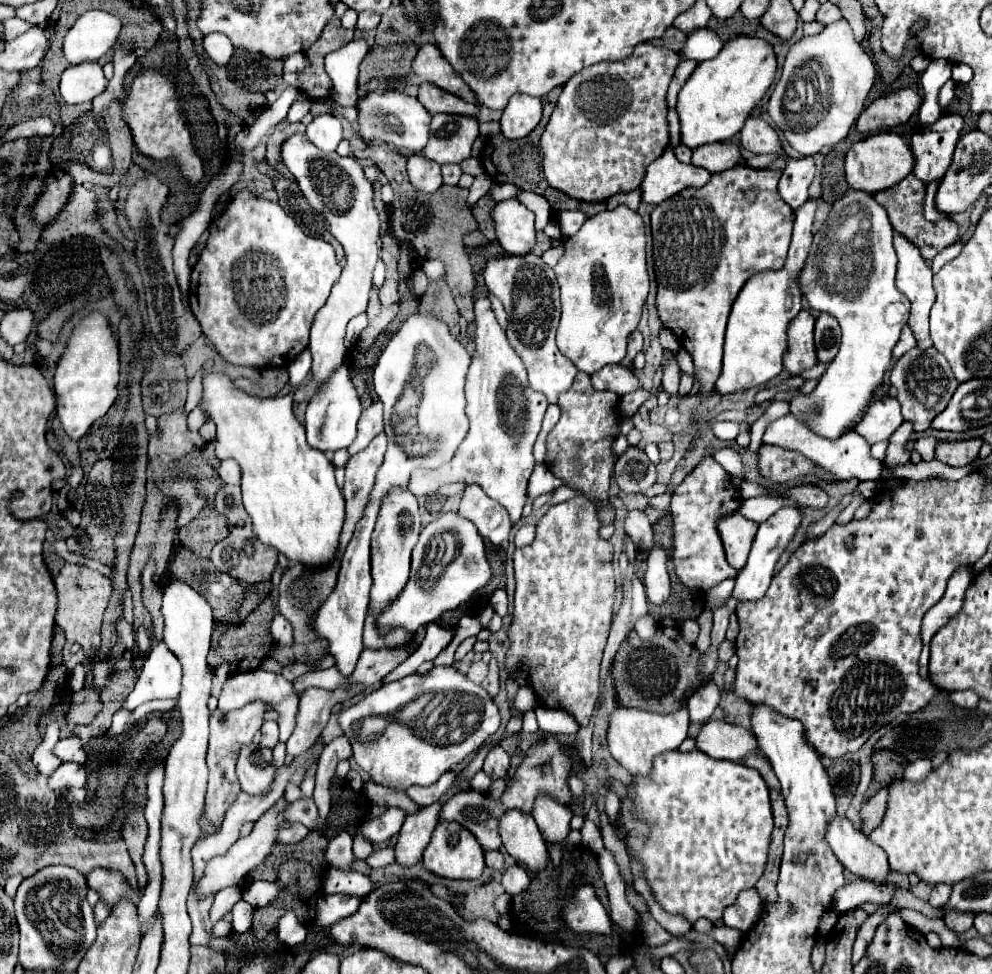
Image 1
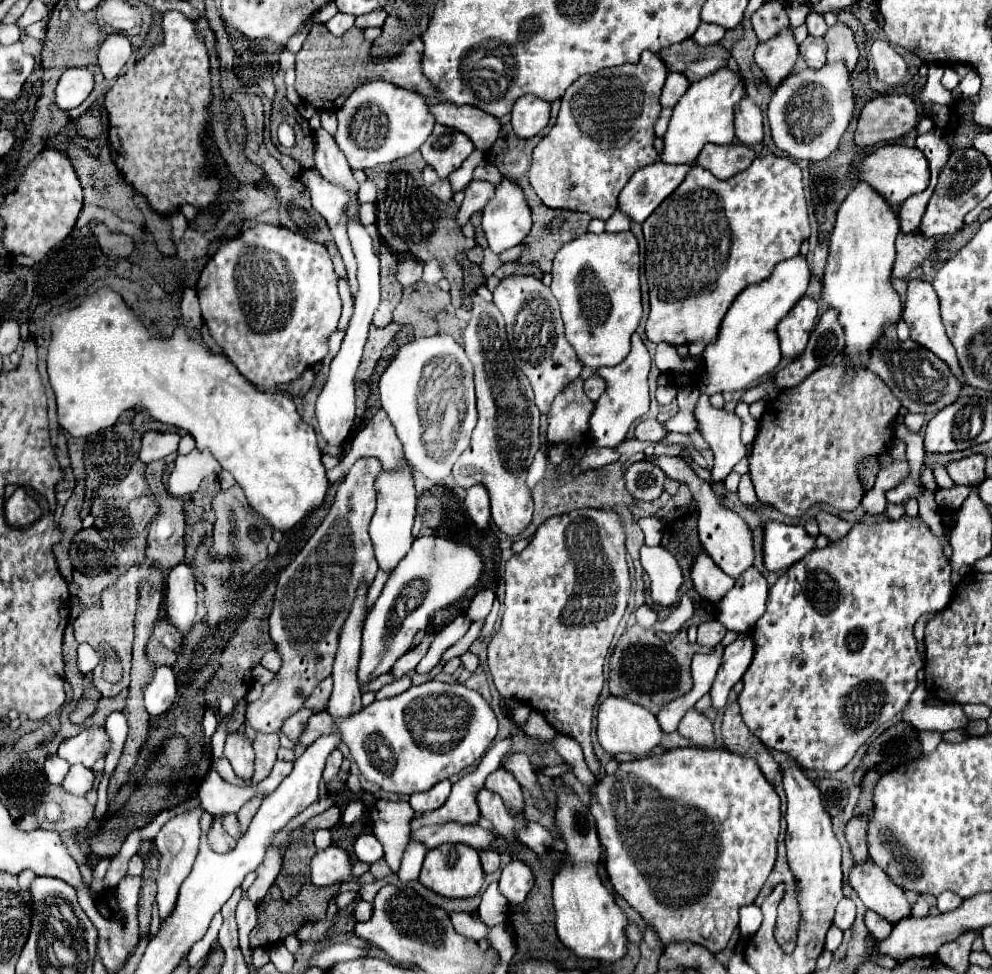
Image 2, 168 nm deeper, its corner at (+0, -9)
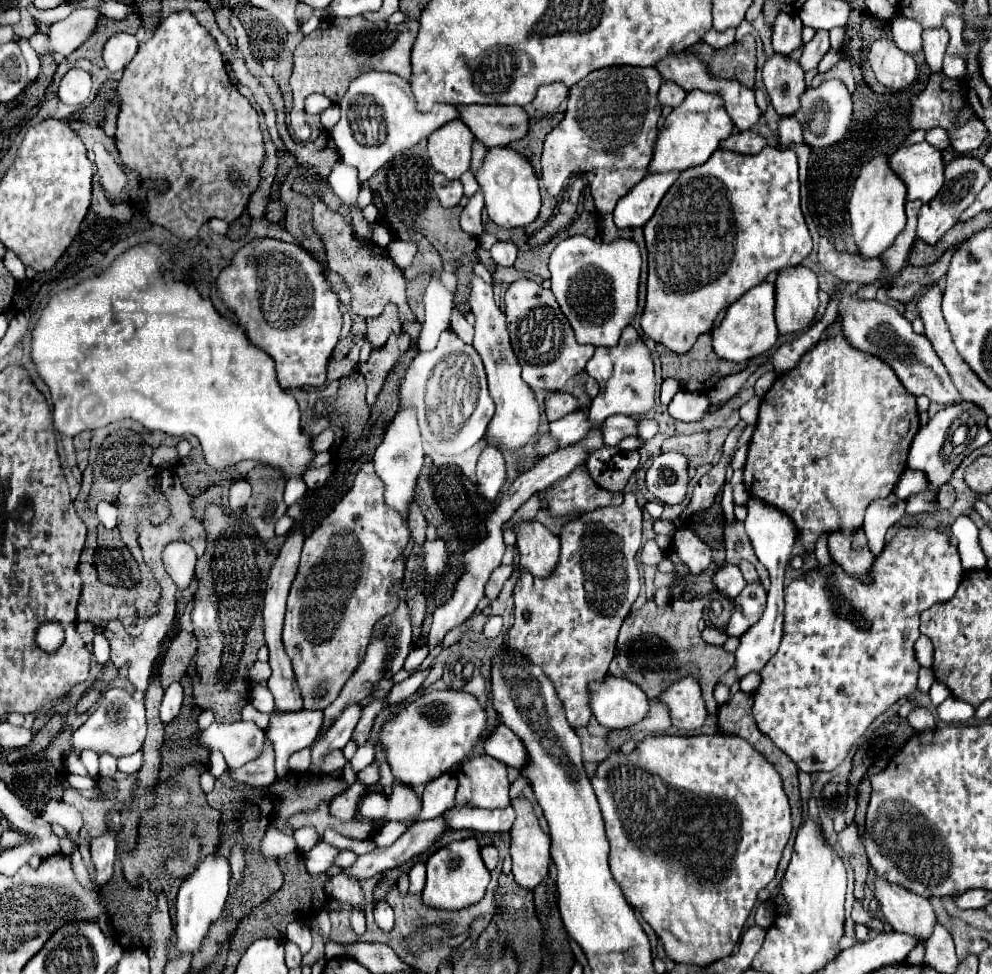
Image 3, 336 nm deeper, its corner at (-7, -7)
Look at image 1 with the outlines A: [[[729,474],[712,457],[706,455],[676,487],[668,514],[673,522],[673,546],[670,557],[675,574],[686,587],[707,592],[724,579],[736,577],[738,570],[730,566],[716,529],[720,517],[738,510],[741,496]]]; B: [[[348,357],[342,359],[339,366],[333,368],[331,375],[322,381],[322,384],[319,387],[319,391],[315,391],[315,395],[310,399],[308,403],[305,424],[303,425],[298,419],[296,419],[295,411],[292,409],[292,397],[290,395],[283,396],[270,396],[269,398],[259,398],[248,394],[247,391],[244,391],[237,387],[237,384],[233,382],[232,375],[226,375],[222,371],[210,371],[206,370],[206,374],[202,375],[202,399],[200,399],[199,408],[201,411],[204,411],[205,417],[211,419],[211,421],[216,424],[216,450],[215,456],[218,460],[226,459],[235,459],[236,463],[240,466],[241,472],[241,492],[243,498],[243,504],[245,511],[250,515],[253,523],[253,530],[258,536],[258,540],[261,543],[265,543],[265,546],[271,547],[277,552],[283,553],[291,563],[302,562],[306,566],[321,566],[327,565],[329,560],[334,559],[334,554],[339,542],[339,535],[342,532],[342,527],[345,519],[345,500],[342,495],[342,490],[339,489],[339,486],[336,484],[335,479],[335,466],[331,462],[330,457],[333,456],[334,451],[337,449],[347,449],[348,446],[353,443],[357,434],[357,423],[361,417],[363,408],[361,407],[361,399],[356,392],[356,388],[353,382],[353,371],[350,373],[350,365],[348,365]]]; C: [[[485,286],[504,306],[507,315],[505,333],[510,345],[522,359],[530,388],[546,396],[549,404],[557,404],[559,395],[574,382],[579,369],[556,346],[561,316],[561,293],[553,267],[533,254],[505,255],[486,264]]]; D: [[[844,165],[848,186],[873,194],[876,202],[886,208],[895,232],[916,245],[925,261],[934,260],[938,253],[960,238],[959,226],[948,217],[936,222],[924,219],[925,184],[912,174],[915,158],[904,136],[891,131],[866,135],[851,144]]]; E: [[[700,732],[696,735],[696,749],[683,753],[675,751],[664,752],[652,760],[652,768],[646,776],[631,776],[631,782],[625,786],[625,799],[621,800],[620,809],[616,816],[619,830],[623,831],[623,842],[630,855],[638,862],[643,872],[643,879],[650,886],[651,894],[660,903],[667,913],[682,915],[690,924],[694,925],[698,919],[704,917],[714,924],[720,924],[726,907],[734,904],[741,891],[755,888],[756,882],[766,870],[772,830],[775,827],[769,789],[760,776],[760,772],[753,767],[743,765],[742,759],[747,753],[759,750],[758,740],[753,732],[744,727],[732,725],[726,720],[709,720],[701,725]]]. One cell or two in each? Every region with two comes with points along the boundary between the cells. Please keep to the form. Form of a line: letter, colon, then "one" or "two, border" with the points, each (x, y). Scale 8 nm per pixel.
A: one
B: two, border (305, 424), (304, 434), (306, 441), (311, 446), (322, 450), (329, 457)
C: one
D: two, border (911, 174), (909, 173), (902, 180), (888, 188), (872, 193)
E: two, border (696, 749), (701, 750), (711, 758), (741, 762)

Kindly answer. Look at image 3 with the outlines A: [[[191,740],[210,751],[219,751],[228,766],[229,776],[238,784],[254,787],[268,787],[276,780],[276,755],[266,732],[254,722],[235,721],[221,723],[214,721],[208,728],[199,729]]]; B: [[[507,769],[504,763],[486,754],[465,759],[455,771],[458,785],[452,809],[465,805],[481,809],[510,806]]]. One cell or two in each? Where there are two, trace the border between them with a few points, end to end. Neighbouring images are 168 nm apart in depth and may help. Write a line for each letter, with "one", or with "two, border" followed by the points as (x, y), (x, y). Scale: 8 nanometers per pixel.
A: two, border (266, 739), (263, 751), (254, 759), (237, 768), (228, 768)
B: one

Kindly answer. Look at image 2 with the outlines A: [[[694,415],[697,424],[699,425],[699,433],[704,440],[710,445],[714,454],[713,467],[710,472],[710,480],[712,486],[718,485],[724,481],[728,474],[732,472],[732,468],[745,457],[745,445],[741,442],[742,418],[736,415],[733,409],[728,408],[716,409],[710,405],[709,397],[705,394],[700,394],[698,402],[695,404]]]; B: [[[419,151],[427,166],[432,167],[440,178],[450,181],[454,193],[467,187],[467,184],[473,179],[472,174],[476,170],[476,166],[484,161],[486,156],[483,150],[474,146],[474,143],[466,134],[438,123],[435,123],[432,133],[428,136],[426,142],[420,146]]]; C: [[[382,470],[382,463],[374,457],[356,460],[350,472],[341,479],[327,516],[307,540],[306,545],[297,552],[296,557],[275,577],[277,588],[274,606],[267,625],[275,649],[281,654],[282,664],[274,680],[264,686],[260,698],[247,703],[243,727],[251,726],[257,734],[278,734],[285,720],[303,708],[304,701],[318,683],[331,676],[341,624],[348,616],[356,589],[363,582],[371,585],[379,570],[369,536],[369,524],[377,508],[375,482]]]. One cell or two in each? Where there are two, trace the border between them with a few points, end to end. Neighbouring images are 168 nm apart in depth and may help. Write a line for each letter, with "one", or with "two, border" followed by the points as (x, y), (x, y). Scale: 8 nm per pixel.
A: one
B: two, border (474, 146), (473, 150), (447, 179)
C: one

